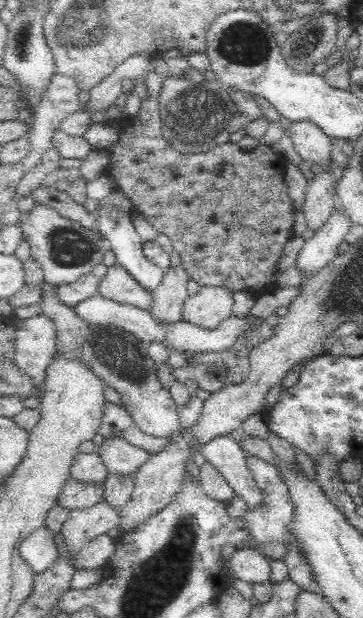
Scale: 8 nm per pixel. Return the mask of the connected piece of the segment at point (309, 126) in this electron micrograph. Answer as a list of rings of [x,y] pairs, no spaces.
[[[296,121],[289,129],[289,138],[300,159],[308,163],[322,164],[330,160],[330,138],[322,129],[310,121]]]

